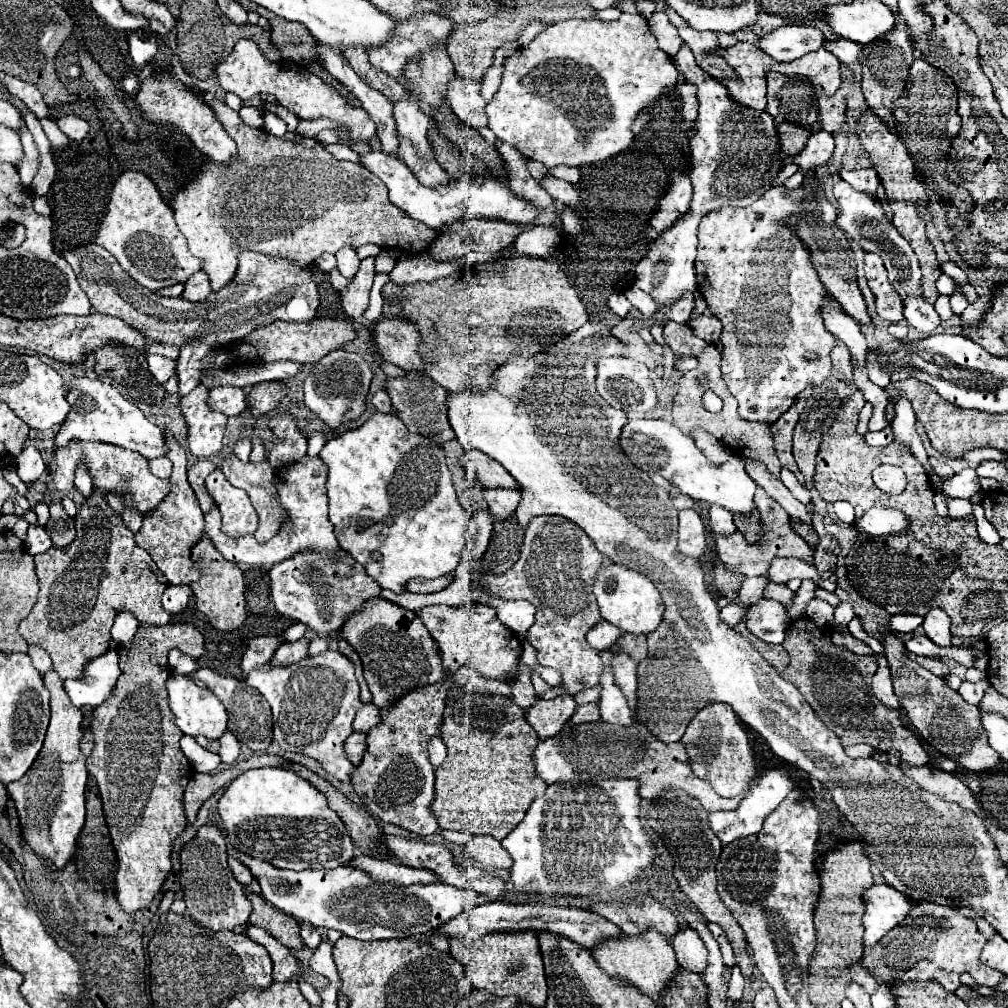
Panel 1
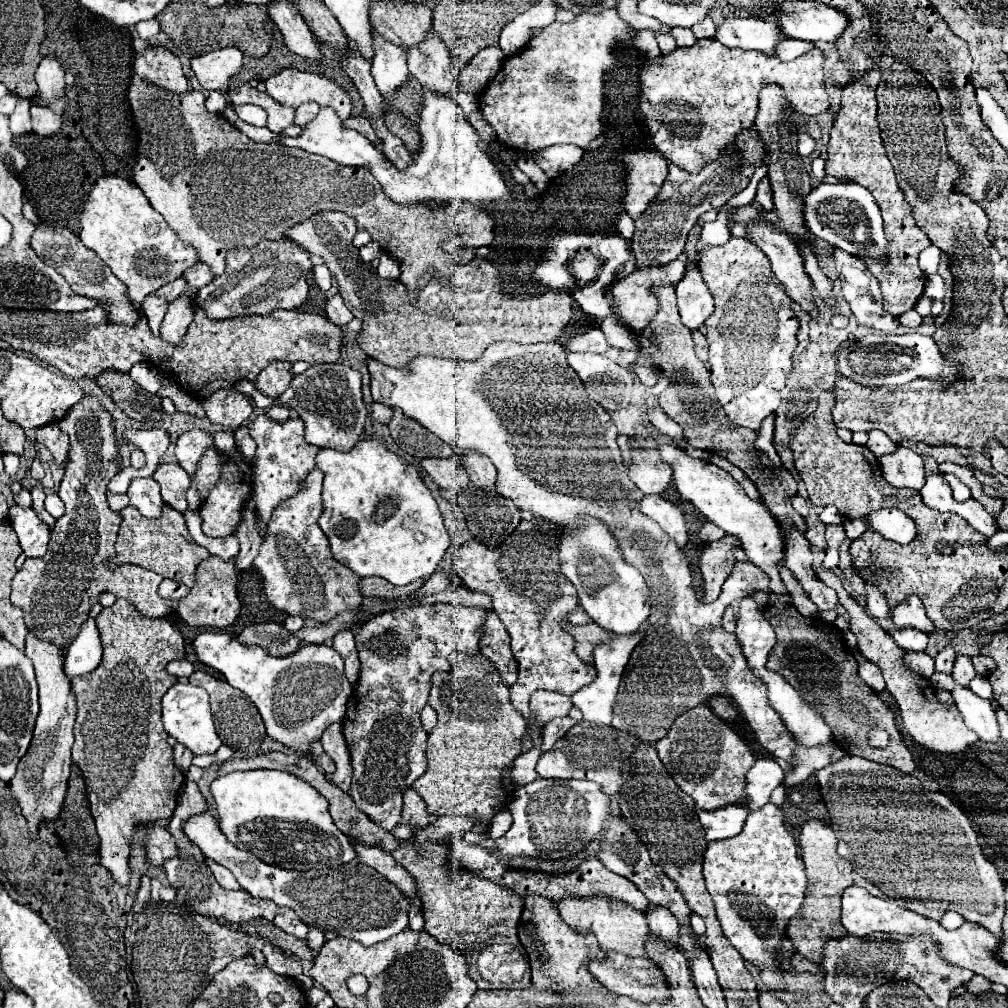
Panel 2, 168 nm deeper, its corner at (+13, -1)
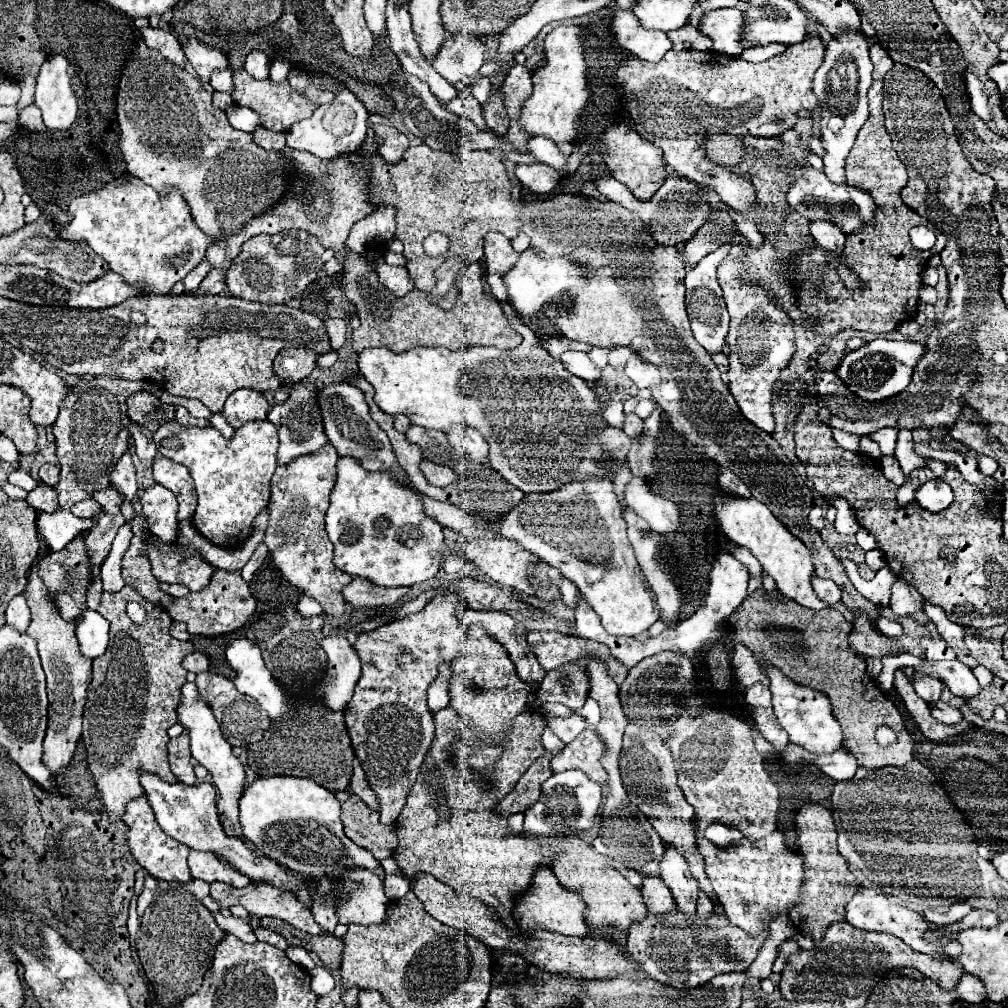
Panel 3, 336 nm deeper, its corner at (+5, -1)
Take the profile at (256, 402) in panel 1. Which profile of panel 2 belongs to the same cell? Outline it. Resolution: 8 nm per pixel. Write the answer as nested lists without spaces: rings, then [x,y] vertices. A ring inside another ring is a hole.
[[[274,360],[272,364],[268,364],[268,368],[264,368],[260,374],[258,374],[258,380],[256,380],[256,388],[270,396],[270,398],[278,398],[282,396],[288,388],[290,388],[290,382],[294,378],[294,374],[290,372],[292,364],[290,362],[282,362],[282,360]]]

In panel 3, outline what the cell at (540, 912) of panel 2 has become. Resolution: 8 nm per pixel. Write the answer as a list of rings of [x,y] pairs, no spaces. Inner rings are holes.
[[[546,866],[536,870],[534,880],[532,880],[532,892],[528,896],[520,896],[520,904],[516,904],[516,924],[528,932],[528,930],[552,930],[564,936],[586,936],[588,934],[588,924],[584,918],[584,908],[586,904],[576,896],[574,892],[568,892],[566,888],[560,886],[556,880],[554,872]]]

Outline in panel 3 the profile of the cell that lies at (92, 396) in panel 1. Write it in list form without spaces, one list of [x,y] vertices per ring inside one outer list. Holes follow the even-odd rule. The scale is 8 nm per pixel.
[[[268,420],[248,422],[236,430],[232,440],[226,440],[216,428],[184,428],[178,422],[168,422],[154,434],[154,444],[162,456],[184,464],[196,484],[198,508],[194,526],[212,544],[238,548],[252,530],[254,516],[268,506],[270,478],[276,472],[276,426]]]

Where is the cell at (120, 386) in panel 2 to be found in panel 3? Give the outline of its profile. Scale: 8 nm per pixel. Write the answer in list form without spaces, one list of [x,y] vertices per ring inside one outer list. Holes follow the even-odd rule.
[[[146,390],[134,392],[126,400],[126,406],[128,406],[128,416],[140,426],[148,428],[150,432],[156,432],[160,426],[174,420],[174,406],[160,402],[158,396]]]

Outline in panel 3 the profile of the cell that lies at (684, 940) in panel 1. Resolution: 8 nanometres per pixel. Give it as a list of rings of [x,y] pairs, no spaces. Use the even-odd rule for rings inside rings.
[[[644,878],[644,884],[640,890],[644,896],[644,904],[652,914],[664,916],[674,910],[672,892],[666,888],[666,884],[660,878]]]

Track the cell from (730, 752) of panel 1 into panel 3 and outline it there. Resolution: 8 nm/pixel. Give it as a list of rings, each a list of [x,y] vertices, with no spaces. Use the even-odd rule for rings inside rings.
[[[702,708],[698,714],[688,712],[684,716],[678,716],[678,720],[668,726],[666,746],[672,752],[672,758],[676,764],[678,786],[682,788],[684,798],[696,810],[694,818],[696,818],[698,830],[704,830],[710,822],[736,824],[736,828],[740,828],[746,838],[758,840],[768,836],[768,832],[774,832],[777,829],[780,793],[766,772],[764,758],[756,752],[752,730],[746,722],[722,710]]]

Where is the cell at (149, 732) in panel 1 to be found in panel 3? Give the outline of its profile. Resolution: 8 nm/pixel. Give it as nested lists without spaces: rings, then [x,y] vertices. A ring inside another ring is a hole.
[[[124,586],[114,594],[104,592],[96,610],[110,620],[110,644],[106,654],[92,662],[82,742],[108,818],[110,822],[122,822],[128,800],[144,796],[140,784],[142,772],[156,774],[170,784],[178,782],[168,764],[170,738],[166,730],[176,724],[176,704],[180,700],[180,688],[186,682],[186,670],[180,662],[194,648],[190,640],[182,642],[172,638],[170,614],[164,608],[148,604],[134,588]],[[128,602],[140,602],[144,606],[148,614],[146,624],[138,626],[126,616]]]

